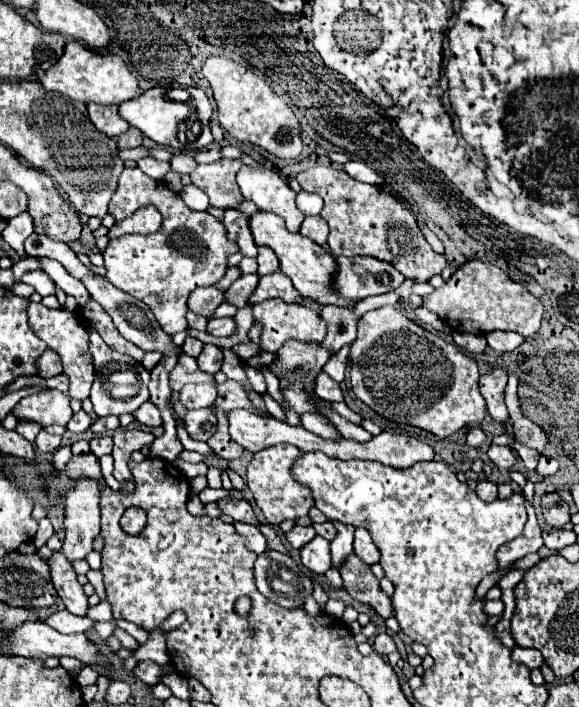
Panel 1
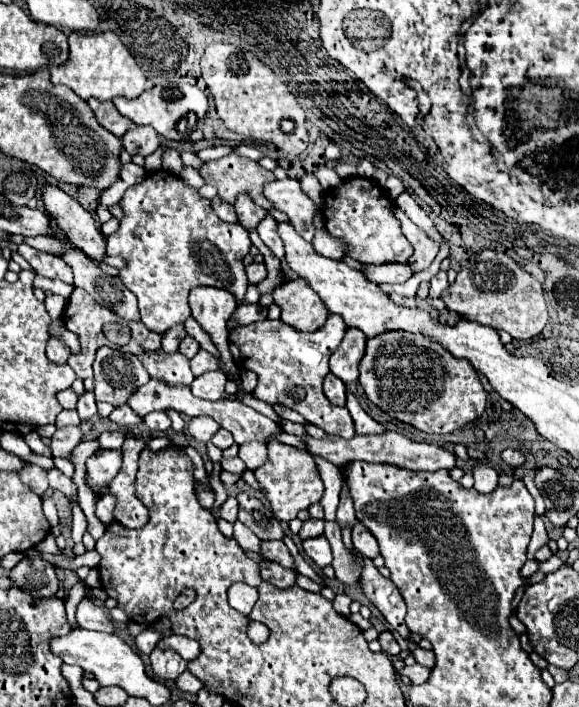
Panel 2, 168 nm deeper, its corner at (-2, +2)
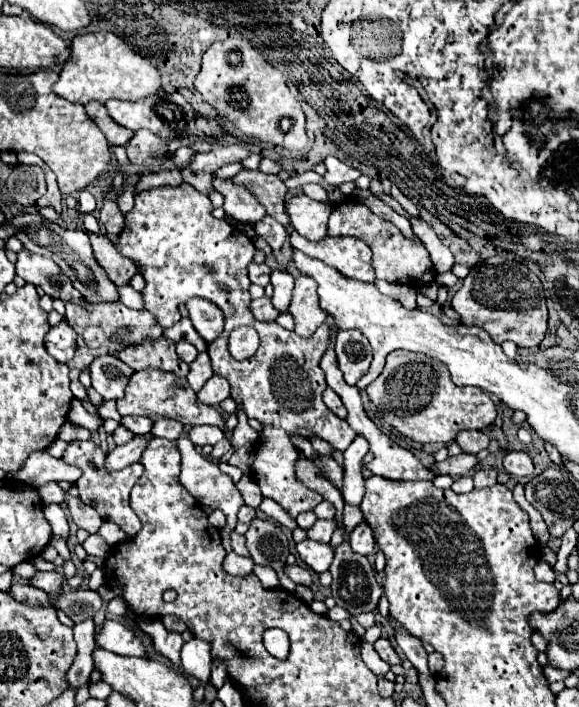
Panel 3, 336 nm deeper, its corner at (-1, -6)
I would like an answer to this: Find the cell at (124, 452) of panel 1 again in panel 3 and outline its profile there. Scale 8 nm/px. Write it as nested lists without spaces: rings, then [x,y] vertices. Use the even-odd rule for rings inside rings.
[[[90,440],[70,441],[68,447],[66,447],[66,453],[62,455],[62,461],[68,463],[68,465],[78,467],[82,471],[82,477],[76,481],[76,487],[80,491],[80,499],[86,505],[94,507],[102,519],[116,523],[128,537],[132,537],[140,529],[140,519],[130,507],[130,489],[138,481],[138,477],[144,473],[144,467],[142,467],[142,463],[132,463],[122,471],[106,473],[106,469],[103,467],[106,453],[100,447],[95,446],[97,445]]]

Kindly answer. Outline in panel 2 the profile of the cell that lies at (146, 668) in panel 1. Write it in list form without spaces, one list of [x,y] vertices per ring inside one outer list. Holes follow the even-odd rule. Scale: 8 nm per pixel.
[[[155,647],[149,657],[151,657],[153,671],[161,679],[173,681],[173,679],[177,679],[187,669],[187,663],[173,649],[159,649],[159,647]]]

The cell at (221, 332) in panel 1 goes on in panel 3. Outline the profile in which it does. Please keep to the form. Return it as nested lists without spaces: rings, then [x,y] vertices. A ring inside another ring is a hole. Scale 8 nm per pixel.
[[[262,297],[262,299],[256,299],[250,303],[250,309],[252,309],[252,315],[258,319],[258,321],[276,321],[276,317],[280,315],[278,309],[274,309],[274,305],[270,303],[268,297]]]

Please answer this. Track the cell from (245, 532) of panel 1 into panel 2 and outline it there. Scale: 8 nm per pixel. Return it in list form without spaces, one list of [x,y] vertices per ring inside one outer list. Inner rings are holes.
[[[263,541],[261,551],[269,561],[277,561],[279,565],[285,565],[287,569],[295,571],[295,559],[291,557],[291,553],[283,541]]]

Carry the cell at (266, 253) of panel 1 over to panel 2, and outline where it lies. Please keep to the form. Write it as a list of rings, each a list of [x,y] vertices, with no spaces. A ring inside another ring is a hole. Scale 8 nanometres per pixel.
[[[267,215],[261,221],[261,225],[257,225],[257,233],[263,239],[263,243],[275,253],[275,257],[281,259],[283,257],[283,241],[281,241],[281,237],[277,233],[277,221],[271,215]]]

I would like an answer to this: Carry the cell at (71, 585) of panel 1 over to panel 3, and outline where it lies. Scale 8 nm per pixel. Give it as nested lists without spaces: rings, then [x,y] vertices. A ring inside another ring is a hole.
[[[104,619],[100,631],[94,635],[94,639],[106,651],[112,651],[118,655],[132,655],[132,657],[142,655],[142,657],[146,657],[140,637],[120,621]]]

